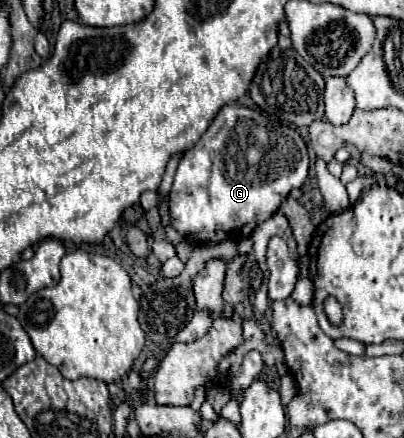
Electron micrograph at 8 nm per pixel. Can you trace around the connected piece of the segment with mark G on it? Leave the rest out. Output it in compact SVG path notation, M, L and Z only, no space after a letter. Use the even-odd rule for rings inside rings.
M236 103L222 107L216 119L212 121L208 133L202 135L202 139L182 155L174 176L174 185L170 191L172 227L196 241L218 243L226 239L240 241L244 237L250 237L260 223L264 223L268 217L276 213L276 207L282 203L282 199L286 199L290 189L302 187L308 177L310 159L308 159L308 147L302 135L288 125L280 125L278 121L270 123L268 117L264 117L254 109L248 109ZM196 187L198 187L198 193L204 191L208 197L198 197Z

